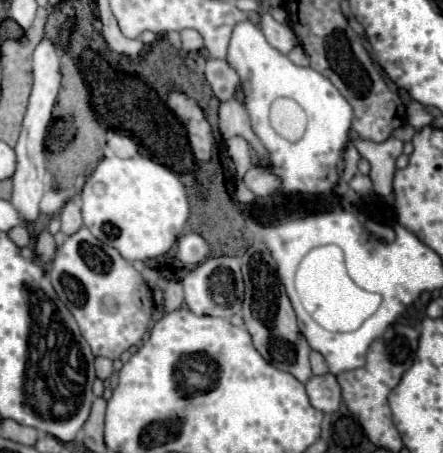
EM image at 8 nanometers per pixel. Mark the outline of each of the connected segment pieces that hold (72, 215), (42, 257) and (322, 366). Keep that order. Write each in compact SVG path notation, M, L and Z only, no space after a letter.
M75 195L63 209L61 209L61 231L65 235L73 235L81 225L83 225L83 217L81 217L81 195Z
M43 229L41 233L39 233L39 237L37 237L37 245L35 245L35 255L39 257L39 261L43 261L43 263L49 263L51 259L53 259L53 255L55 255L55 239L53 239L53 235L49 233L49 229Z
M311 351L311 369L313 369L313 375L325 375L325 373L329 373L329 369L327 369L327 363L325 363L325 359L323 359L323 355L319 355L317 351Z

